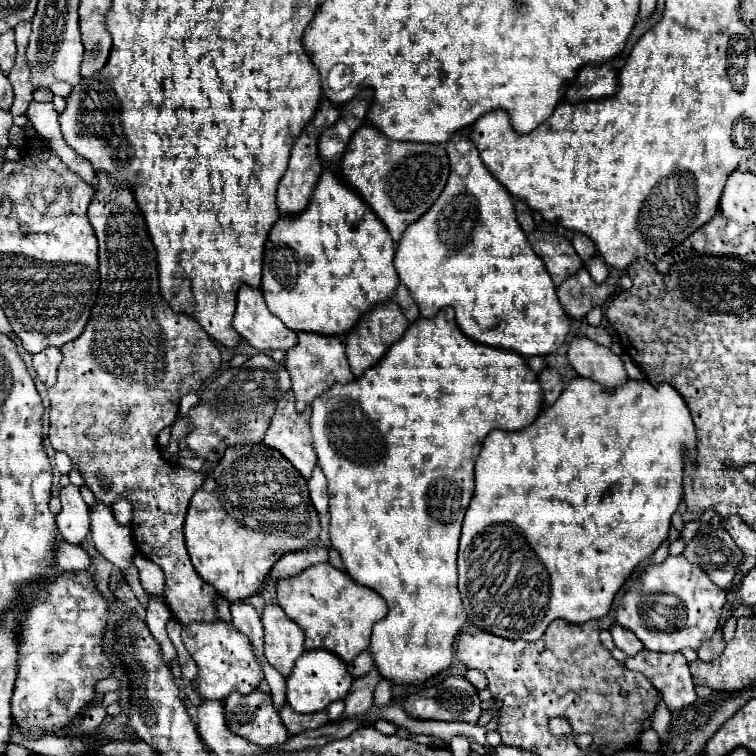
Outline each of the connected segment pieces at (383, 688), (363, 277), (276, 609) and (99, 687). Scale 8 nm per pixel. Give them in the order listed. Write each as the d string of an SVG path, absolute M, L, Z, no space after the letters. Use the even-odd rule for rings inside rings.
M381 679L381 683L375 685L375 695L373 695L373 705L389 705L391 701L391 685L387 685L387 681Z
M325 171L307 209L295 217L279 217L269 233L261 283L267 307L295 333L347 335L359 323L359 315L365 315L373 307L393 299L399 285L399 277L393 267L393 253L395 243L391 235L383 231L383 223L375 219L375 213L357 195L351 195L343 183L339 185L339 177L335 173Z
M267 605L261 621L265 629L265 657L283 677L287 677L293 671L295 659L305 651L305 635L279 605Z
M114 677L102 679L97 682L95 689L100 694L106 694L108 692L117 691L120 687L119 682Z

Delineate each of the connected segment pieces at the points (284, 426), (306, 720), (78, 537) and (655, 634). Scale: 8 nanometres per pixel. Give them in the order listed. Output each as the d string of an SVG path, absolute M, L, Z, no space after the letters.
M289 391L279 401L279 407L275 409L271 425L263 439L267 447L277 449L287 461L291 461L291 465L303 475L305 481L311 479L311 473L317 467L317 453L313 449L309 429L309 415L311 415L309 409L297 415L295 397Z
M283 707L281 709L281 719L283 719L283 725L287 727L289 735L297 735L299 731L305 731L305 729L317 729L325 723L329 723L329 715L327 711L319 711L319 715L295 715L295 711L291 711L291 707Z
M67 485L61 489L61 503L63 509L57 515L57 527L59 533L63 535L63 539L71 545L81 545L83 539L89 533L89 525L91 525L91 509L87 507L87 503L81 497L81 491L75 485Z
M669 555L663 563L649 565L631 583L617 607L615 623L633 631L649 651L675 653L685 647L697 649L699 643L715 633L725 595L725 589L717 587L699 565L689 563L683 555Z

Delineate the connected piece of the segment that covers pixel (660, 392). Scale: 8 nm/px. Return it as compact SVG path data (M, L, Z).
M577 377L573 379L561 397L539 417L521 431L491 431L483 441L481 453L475 463L475 493L471 505L463 519L463 531L459 541L459 591L463 597L463 607L469 621L497 637L507 639L525 639L537 641L557 617L567 619L569 623L585 623L591 619L601 619L609 613L615 593L621 589L631 571L667 539L671 515L677 511L677 505L683 497L683 455L695 453L695 429L691 413L683 403L683 397L671 389L671 385L653 387L647 381L627 381L623 387L609 393L603 385Z

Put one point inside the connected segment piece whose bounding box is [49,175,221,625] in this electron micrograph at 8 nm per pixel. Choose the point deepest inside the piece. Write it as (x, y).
(120, 382)

